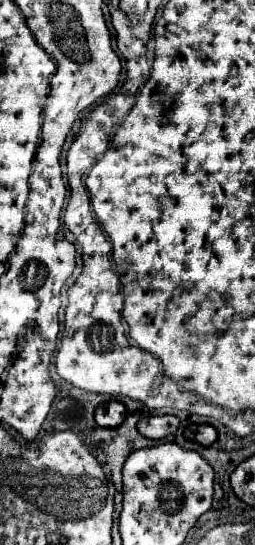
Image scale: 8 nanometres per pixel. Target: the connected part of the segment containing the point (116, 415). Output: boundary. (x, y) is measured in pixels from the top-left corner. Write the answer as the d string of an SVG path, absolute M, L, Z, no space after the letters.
M107 401L97 407L95 421L99 427L119 427L127 415L127 409L119 401Z

